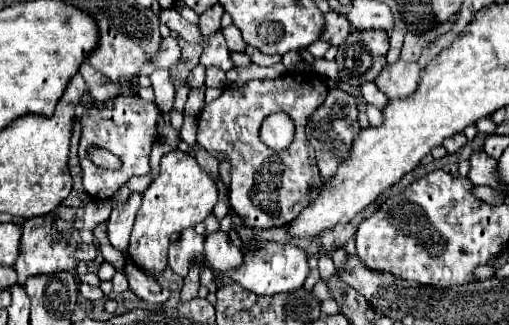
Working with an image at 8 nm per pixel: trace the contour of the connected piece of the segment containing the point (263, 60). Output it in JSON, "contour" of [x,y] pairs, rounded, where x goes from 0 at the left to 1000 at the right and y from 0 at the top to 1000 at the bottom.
{"contour":[[[483,148],[483,166],[487,166],[487,172],[495,178],[495,191],[507,197],[507,203],[538,203],[538,197],[546,197],[546,191],[554,185],[550,166],[527,172],[527,166],[515,166],[515,160],[503,154],[503,148]]]}

